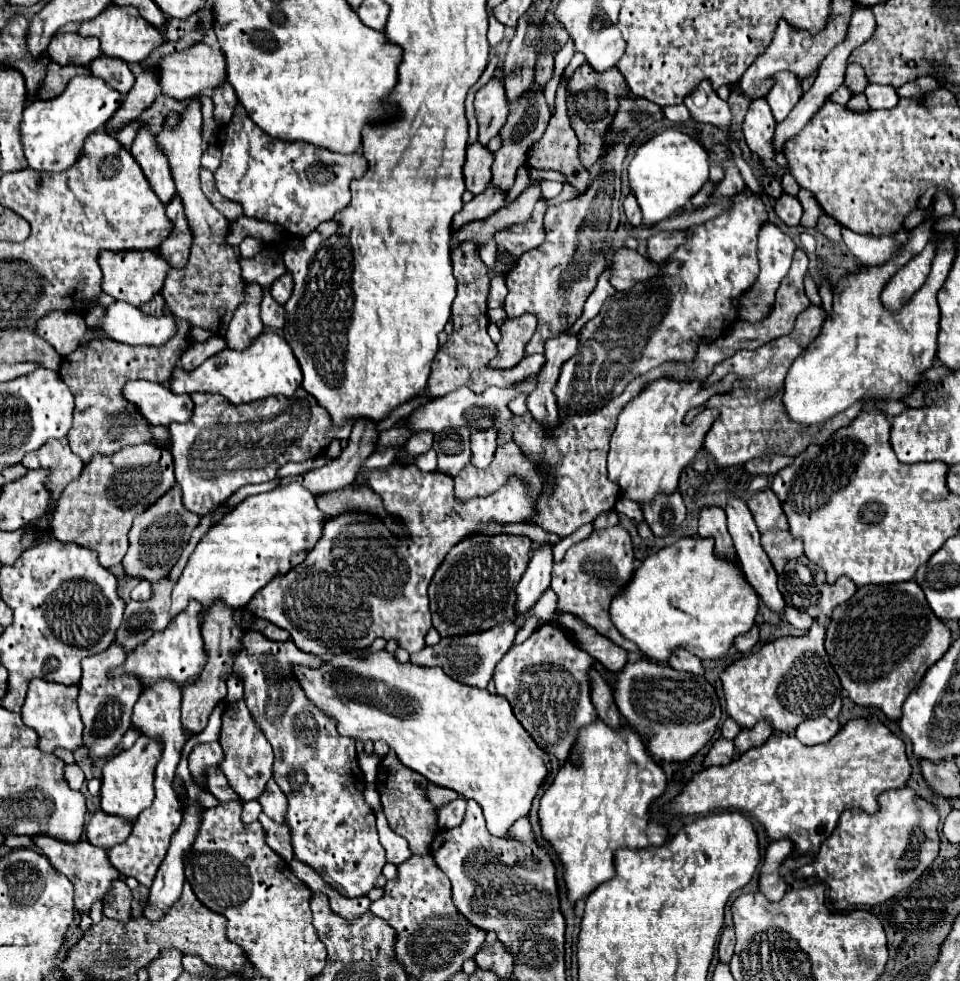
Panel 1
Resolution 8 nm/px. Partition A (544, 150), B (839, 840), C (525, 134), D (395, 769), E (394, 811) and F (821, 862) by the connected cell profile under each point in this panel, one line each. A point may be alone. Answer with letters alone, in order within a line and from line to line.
A
B F
C
D E

